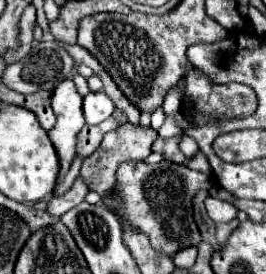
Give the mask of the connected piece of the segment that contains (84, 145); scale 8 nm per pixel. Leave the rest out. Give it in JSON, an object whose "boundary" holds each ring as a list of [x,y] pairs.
{"boundary":[[[110,117],[110,119],[106,119],[104,123],[100,123],[100,125],[84,125],[82,127],[82,131],[78,133],[78,155],[82,155],[82,157],[88,157],[88,155],[92,155],[98,147],[100,147],[100,143],[102,143],[102,137],[108,133],[108,131],[112,131],[112,129],[116,129],[118,125],[122,125],[116,117]]]}

